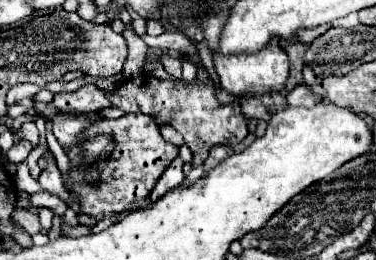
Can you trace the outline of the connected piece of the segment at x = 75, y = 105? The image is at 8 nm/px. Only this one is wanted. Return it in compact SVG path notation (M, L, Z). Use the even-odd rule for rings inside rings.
M83 85L73 93L55 93L51 105L59 113L95 113L101 107L109 107L107 97L95 85Z

